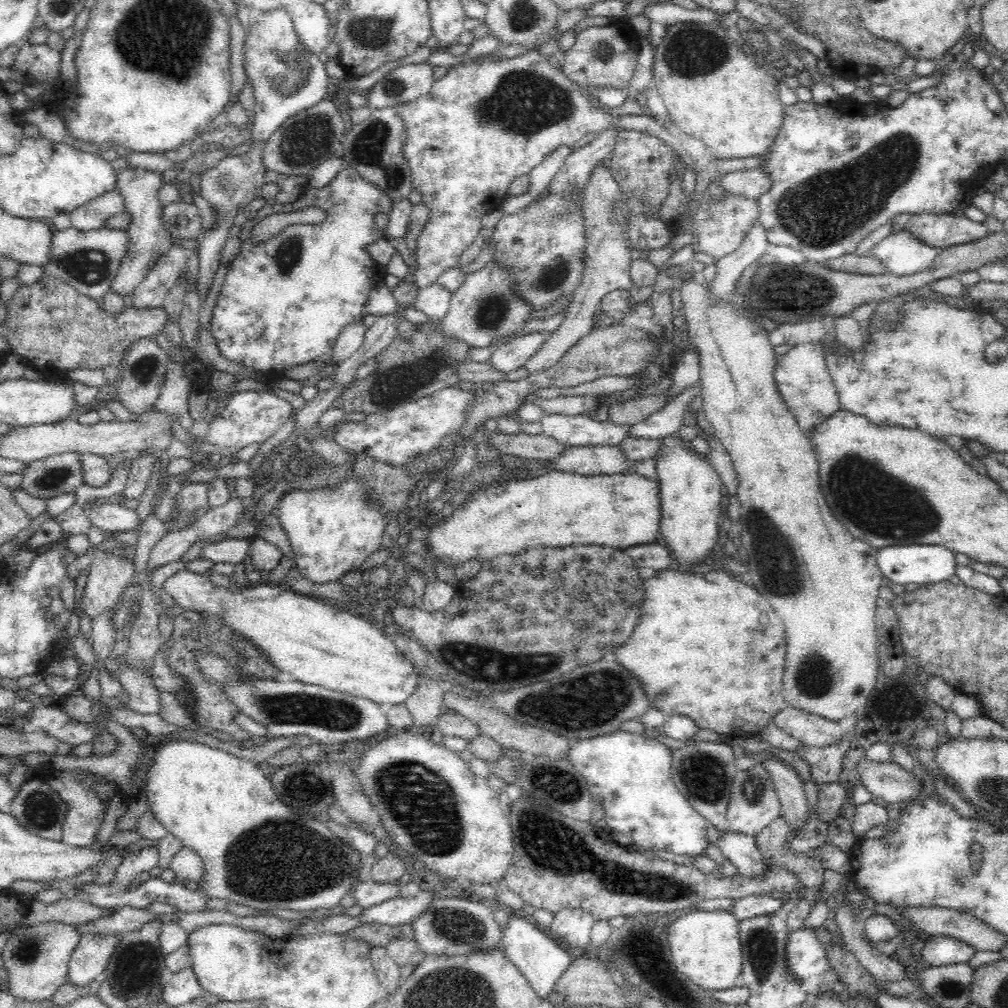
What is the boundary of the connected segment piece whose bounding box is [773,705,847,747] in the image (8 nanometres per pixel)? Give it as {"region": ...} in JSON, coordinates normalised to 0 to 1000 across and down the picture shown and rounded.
{"region":[[[782,699],[774,708],[770,708],[768,719],[774,725],[790,732],[795,738],[816,741],[832,737],[840,728],[830,715],[823,715]]]}

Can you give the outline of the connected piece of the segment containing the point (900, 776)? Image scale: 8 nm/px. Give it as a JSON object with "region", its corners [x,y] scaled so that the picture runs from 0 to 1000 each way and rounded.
{"region":[[[856,750],[849,759],[849,776],[855,778],[866,792],[881,798],[897,798],[913,788],[913,775],[891,757],[867,755]]]}

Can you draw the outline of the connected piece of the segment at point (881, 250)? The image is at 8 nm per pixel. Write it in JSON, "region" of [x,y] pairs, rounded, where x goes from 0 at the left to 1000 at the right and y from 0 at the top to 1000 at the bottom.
{"region":[[[903,230],[883,232],[873,238],[864,249],[881,271],[903,274],[920,267],[931,254],[928,246],[904,234]]]}

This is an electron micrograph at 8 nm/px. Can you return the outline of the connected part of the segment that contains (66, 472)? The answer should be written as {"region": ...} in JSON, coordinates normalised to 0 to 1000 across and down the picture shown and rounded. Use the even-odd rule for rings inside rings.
{"region":[[[73,448],[56,450],[29,458],[20,466],[20,484],[43,496],[63,489],[73,489],[81,480],[80,452]]]}

